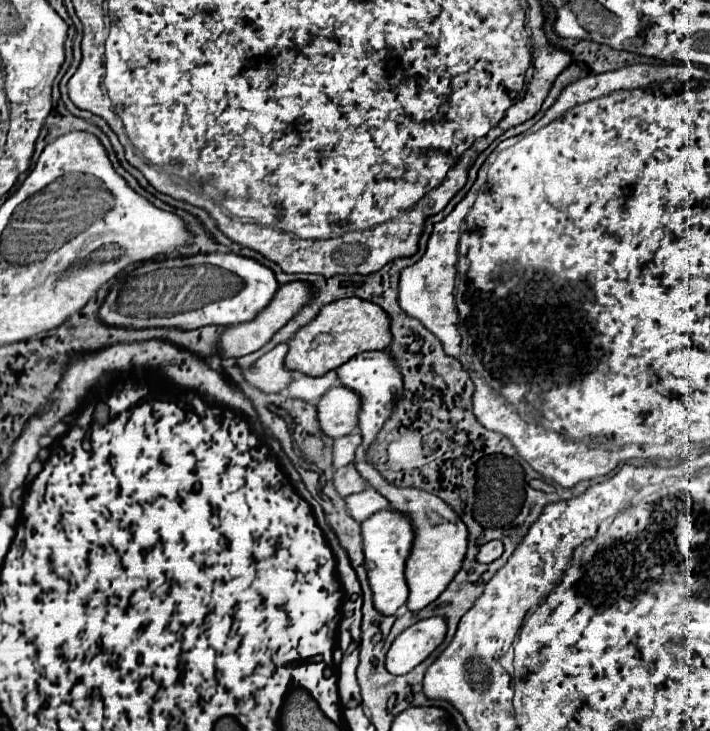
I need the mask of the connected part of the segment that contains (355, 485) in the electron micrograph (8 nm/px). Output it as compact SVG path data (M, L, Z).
M353 464L345 466L345 468L337 468L333 474L333 486L337 490L337 494L341 498L347 498L349 494L357 494L365 488L365 480L361 480L361 476L357 476Z

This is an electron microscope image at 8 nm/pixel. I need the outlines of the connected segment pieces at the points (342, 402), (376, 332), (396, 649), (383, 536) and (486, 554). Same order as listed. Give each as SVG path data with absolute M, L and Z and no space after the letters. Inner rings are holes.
M331 388L317 402L317 420L321 434L339 438L351 434L357 426L357 394L349 388Z
M345 298L331 302L321 308L321 312L295 336L289 340L289 352L285 356L285 368L303 372L307 376L321 376L329 370L335 370L337 366L349 362L353 356L361 352L371 350L385 350L389 346L389 318L385 316L385 310L361 300L361 298ZM321 334L329 334L331 342L317 342Z
M441 616L419 620L403 630L387 652L385 666L393 676L403 676L421 664L445 638L447 624Z
M381 510L369 516L361 524L363 536L363 554L365 554L365 570L369 578L369 586L373 592L373 606L379 614L391 616L399 606L407 602L407 582L405 582L405 560L411 552L413 544L413 526L405 514L393 510Z
M493 540L493 542L487 542L479 548L477 552L477 560L483 562L483 564L491 564L493 560L497 560L499 556L503 554L503 542L501 540Z

